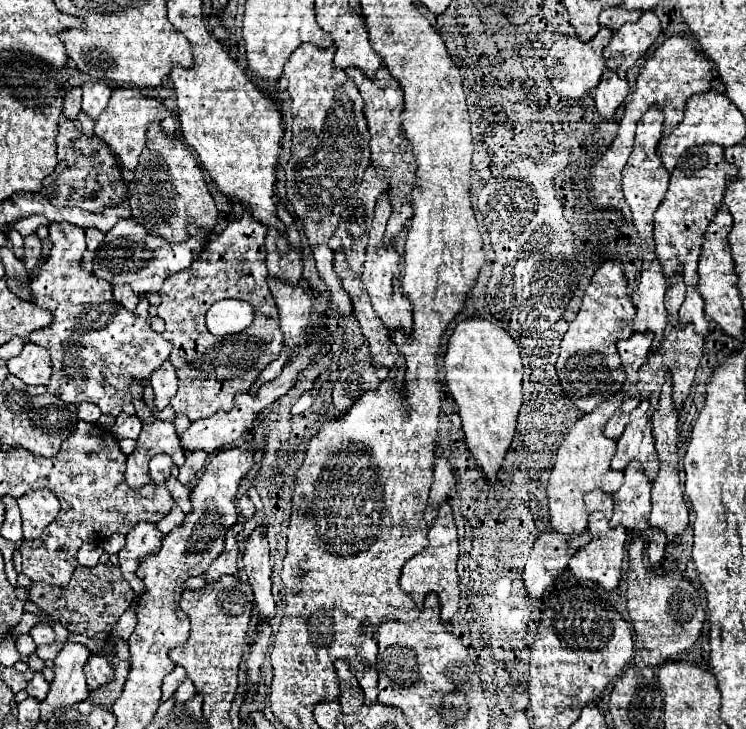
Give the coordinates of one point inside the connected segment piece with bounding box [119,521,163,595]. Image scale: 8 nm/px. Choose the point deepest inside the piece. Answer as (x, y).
(144, 539)

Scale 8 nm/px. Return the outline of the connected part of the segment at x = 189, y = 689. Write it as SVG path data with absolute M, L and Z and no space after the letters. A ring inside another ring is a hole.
M185 679L185 681L181 683L181 687L175 691L173 701L175 701L175 705L181 705L181 703L187 703L193 695L195 695L195 691L193 691L193 683L191 683L191 679Z

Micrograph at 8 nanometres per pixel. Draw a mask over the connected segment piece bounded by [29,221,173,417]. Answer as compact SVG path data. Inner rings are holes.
M65 221L51 223L49 239L53 243L51 257L37 271L37 275L31 281L31 287L33 287L35 305L51 311L53 321L48 327L35 330L29 335L31 343L41 345L51 353L53 375L47 385L47 391L57 395L65 403L79 405L83 401L91 401L91 403L99 405L101 413L105 413L105 415L113 415L113 417L117 417L119 413L135 415L135 409L131 403L131 391L129 391L131 379L133 377L137 377L137 379L149 377L151 371L155 371L157 367L161 367L163 361L169 359L173 345L171 345L171 341L165 341L163 335L159 335L151 329L151 319L147 313L149 303L145 299L139 301L135 311L127 311L125 307L121 307L119 303L113 301L109 283L105 283L103 279L97 279L93 273L85 273L79 267L81 257L85 253L85 229L83 227L77 227L77 225L71 225Z

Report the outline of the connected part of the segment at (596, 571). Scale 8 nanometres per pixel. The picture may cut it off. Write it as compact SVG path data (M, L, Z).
M593 491L585 495L585 507L589 509L589 533L591 533L591 543L587 547L581 547L577 555L573 555L569 563L569 571L573 573L575 579L587 581L593 585L599 585L605 591L615 591L617 585L621 583L621 575L625 573L625 541L627 541L627 531L625 527L609 527L609 519L613 513L613 497L603 495L601 491Z

